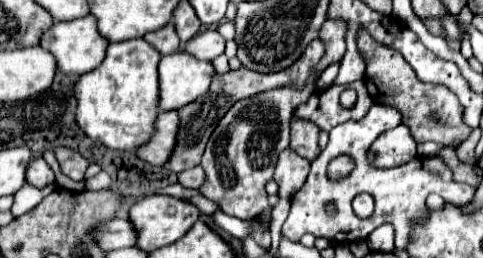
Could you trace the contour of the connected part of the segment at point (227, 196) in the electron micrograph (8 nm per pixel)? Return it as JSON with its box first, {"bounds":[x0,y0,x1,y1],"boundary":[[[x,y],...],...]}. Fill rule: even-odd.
{"bounds":[199,20,345,220],"boundary":[[[325,20],[321,26],[319,40],[325,44],[325,54],[319,60],[319,64],[311,70],[305,86],[301,90],[295,88],[273,88],[261,94],[255,94],[251,98],[235,102],[235,106],[219,120],[217,128],[213,130],[207,150],[203,154],[203,170],[205,170],[205,184],[199,188],[199,192],[213,200],[221,212],[251,220],[263,210],[269,208],[265,182],[273,178],[273,170],[277,164],[279,154],[289,146],[289,124],[293,110],[307,102],[309,96],[315,92],[315,78],[321,74],[327,66],[339,62],[345,54],[345,24],[341,20]]]}

